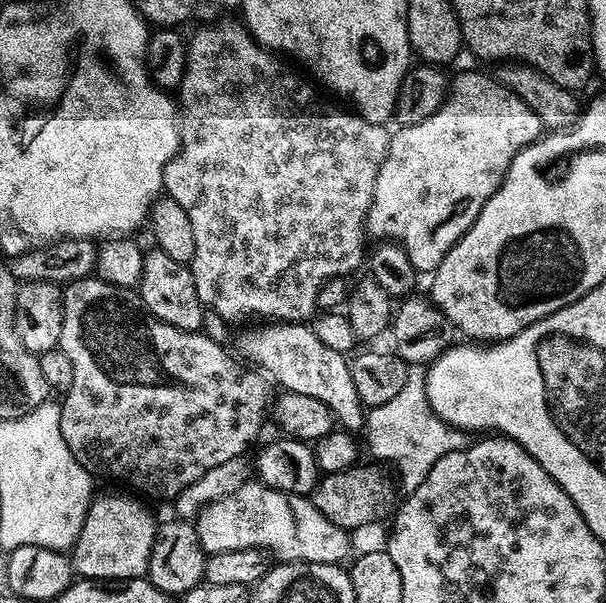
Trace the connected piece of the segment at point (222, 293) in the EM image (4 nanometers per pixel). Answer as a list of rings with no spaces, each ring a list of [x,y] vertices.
[[[240,20],[217,21],[214,25],[199,30],[187,41],[185,74],[179,86],[181,145],[165,165],[163,189],[170,198],[183,207],[187,218],[191,221],[195,233],[195,253],[191,268],[195,279],[195,291],[202,306],[206,310],[214,309],[225,321],[233,321],[236,317],[243,317],[247,313],[259,313],[265,316],[262,318],[272,319],[277,323],[308,322],[318,312],[317,296],[326,281],[344,278],[346,276],[344,273],[353,273],[360,265],[362,268],[367,257],[365,216],[371,207],[379,167],[387,155],[390,130],[385,125],[363,119],[356,111],[350,111],[348,108],[336,109],[331,102],[320,101],[316,91],[299,74],[292,73],[280,60],[284,61],[264,45],[260,45]]]

